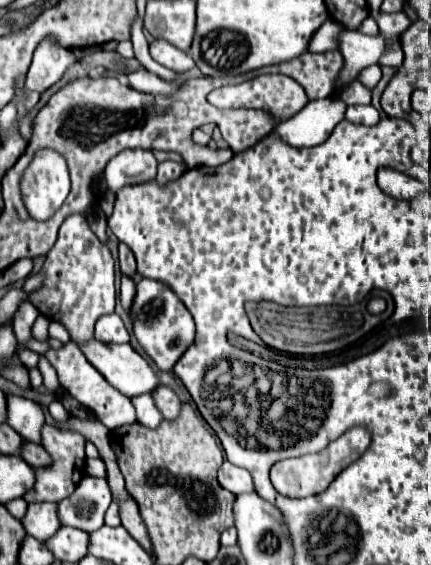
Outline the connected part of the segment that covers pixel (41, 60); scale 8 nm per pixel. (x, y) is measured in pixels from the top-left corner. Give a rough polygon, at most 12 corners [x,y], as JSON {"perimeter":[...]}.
{"perimeter":[[47,38],[35,50],[27,90],[45,92],[77,62]]}

